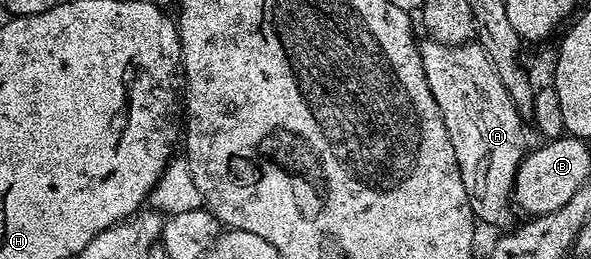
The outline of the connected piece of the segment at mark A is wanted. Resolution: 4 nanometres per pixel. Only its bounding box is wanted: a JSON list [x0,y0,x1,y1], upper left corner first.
[420,40,524,226]

